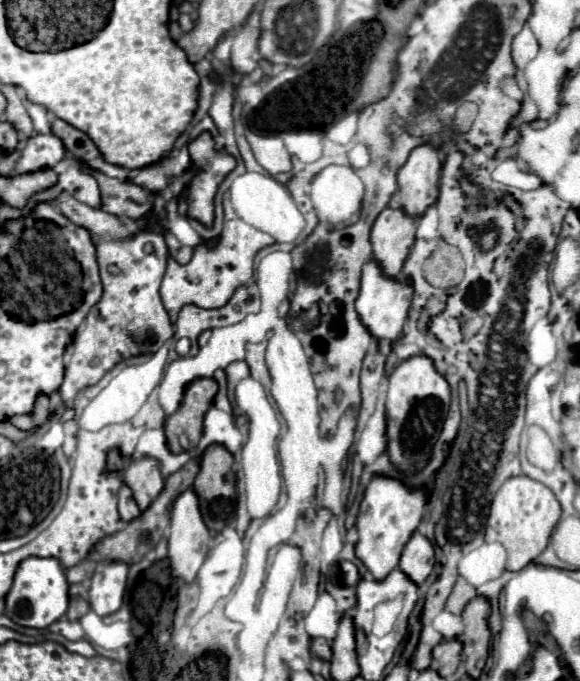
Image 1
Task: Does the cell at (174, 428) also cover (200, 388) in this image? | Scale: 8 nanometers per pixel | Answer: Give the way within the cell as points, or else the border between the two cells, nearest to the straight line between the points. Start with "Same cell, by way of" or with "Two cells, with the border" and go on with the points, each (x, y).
Same cell, by way of (195, 410)

